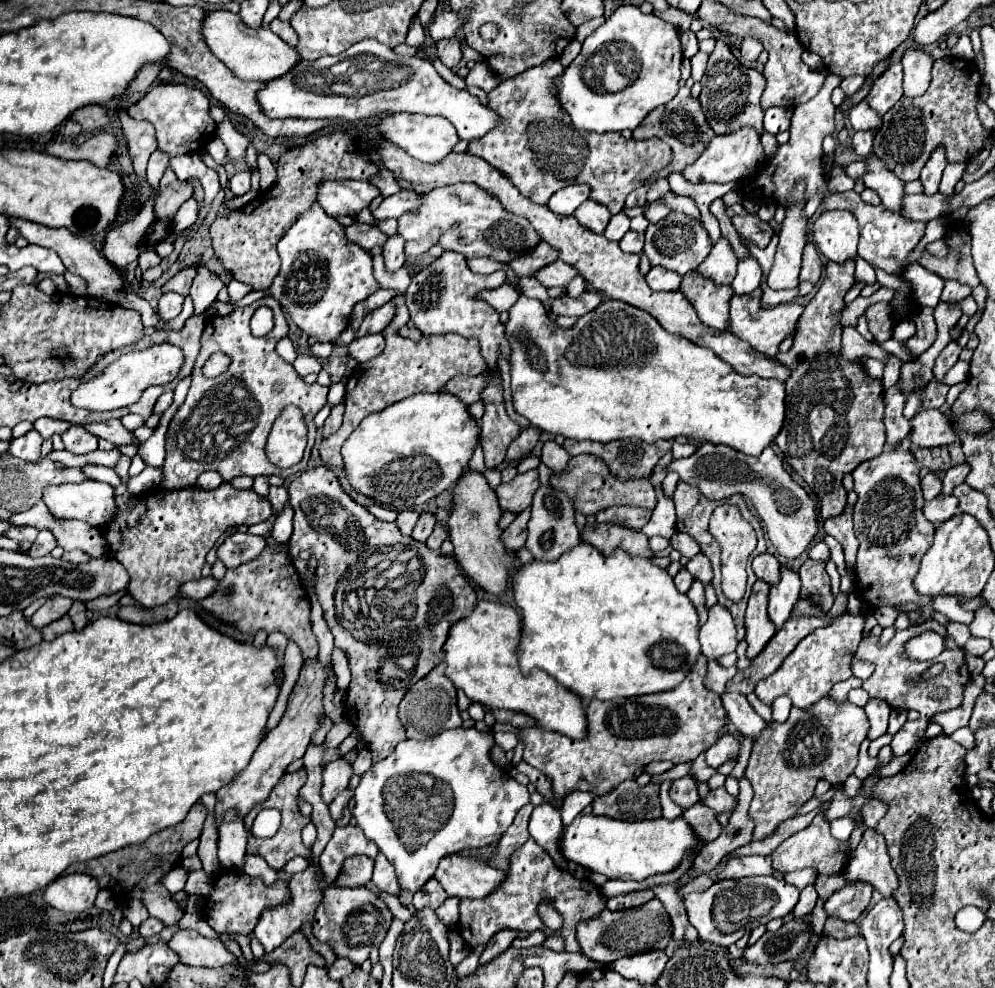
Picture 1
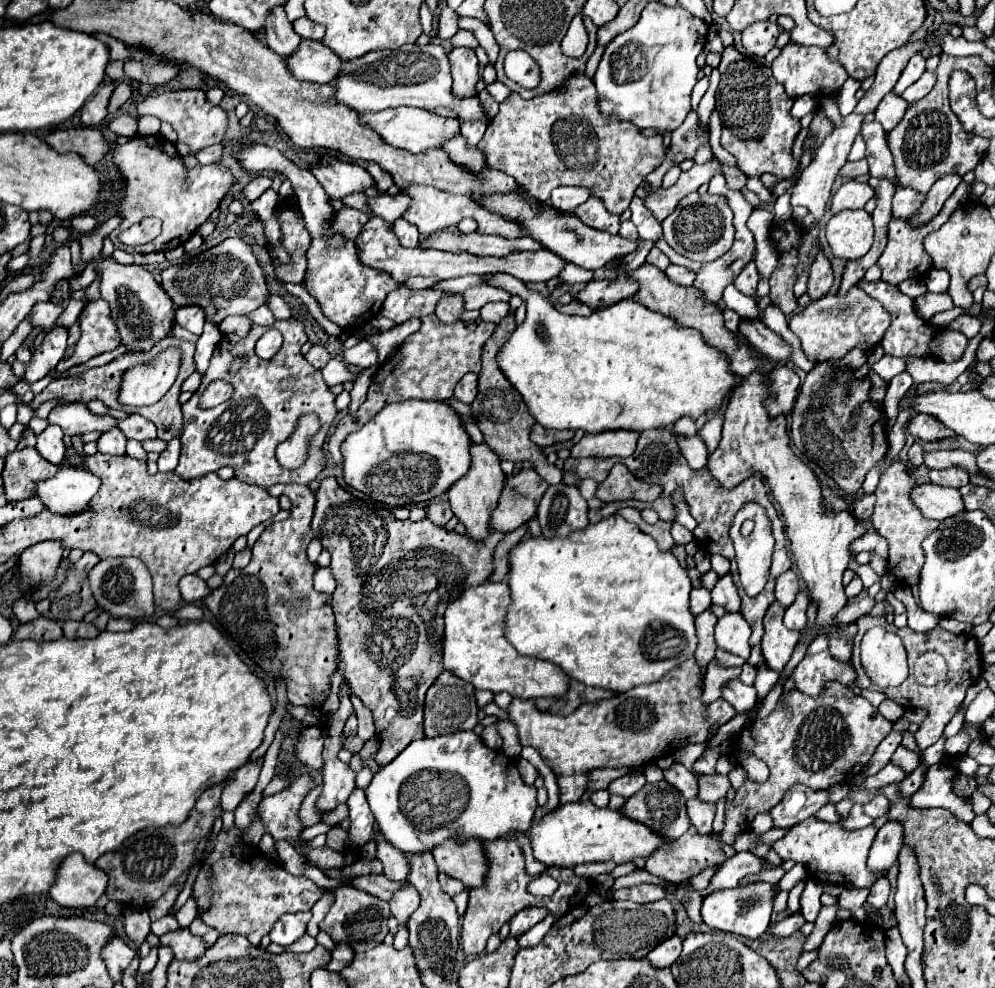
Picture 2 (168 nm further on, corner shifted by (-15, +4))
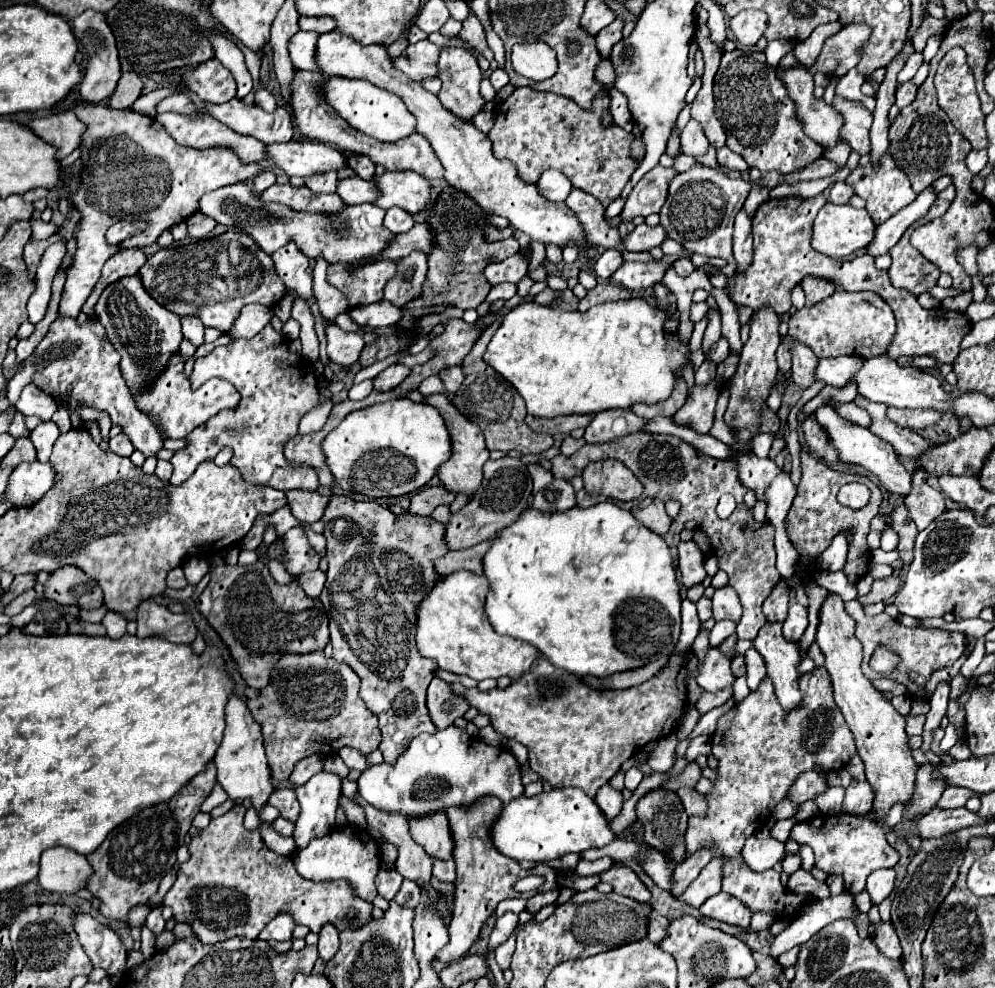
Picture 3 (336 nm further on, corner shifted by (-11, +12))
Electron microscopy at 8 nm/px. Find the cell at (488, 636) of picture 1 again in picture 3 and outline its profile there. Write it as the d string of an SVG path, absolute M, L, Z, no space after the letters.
M457 571L441 579L417 609L417 649L423 657L435 659L439 669L467 675L477 682L499 677L521 679L533 669L539 651L533 645L493 631L485 615L487 591L487 579L469 571Z

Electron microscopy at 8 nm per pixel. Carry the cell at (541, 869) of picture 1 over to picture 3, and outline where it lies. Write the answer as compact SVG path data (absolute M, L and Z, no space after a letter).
M483 797L477 801L477 805L471 811L463 811L463 809L455 809L449 807L447 809L447 817L451 823L451 833L455 839L455 863L457 863L457 879L455 879L455 909L453 909L453 917L449 923L449 945L443 947L437 953L439 961L451 963L461 959L471 945L479 939L483 925L487 923L487 919L493 915L495 907L499 901L507 899L507 897L521 897L527 899L527 893L517 893L513 889L515 881L519 881L519 877L525 877L527 873L539 873L545 877L543 887L539 887L539 891L551 891L559 887L557 881L557 869L549 867L547 863L535 865L533 869L525 871L515 859L505 857L491 839L491 827L495 823L495 819L501 815L503 803L495 797Z

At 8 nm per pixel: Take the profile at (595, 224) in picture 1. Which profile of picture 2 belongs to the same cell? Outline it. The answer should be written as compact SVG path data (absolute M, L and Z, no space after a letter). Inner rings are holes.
M589 197L583 205L575 207L573 211L585 225L599 229L599 231L607 231L611 235L617 235L619 231L619 215L611 215L609 211L605 211L603 201ZM607 225L607 227L605 227Z

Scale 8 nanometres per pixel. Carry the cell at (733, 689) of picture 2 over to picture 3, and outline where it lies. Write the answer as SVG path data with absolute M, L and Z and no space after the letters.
M711 649L699 671L697 683L709 693L721 691L723 687L733 687L735 675L731 671L731 659L721 655L717 649Z

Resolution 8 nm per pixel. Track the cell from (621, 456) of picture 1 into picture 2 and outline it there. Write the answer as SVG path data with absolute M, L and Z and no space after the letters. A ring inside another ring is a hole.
M657 429L657 431L643 431L641 437L639 437L639 441L637 441L635 453L633 453L631 457L627 457L627 459L591 459L591 457L585 457L571 462L572 465L567 464L570 462L570 459L572 460L572 458L569 458L565 462L563 471L571 469L571 471L575 471L575 475L577 475L579 479L591 477L591 479L595 479L595 481L603 481L603 479L607 477L607 471L609 471L617 461L621 461L621 463L625 463L625 465L629 467L629 471L631 471L637 479L647 481L647 483L657 483L657 485L661 485L661 487L663 487L661 499L655 499L655 501L651 503L651 507L653 507L653 509L659 513L659 517L665 519L665 521L673 521L673 519L675 519L675 505L673 505L671 497L673 497L675 489L683 489L683 493L685 493L685 503L689 505L691 515L693 515L693 519L697 521L697 535L695 535L695 539L697 539L701 545L707 545L711 553L717 553L717 555L723 555L723 557L729 559L730 573L738 588L739 595L741 595L741 599L743 599L741 615L745 617L745 621L751 625L751 631L753 631L749 643L751 643L751 645L757 645L757 643L761 641L761 637L763 637L763 617L765 617L765 611L769 609L769 605L773 603L773 583L775 583L775 579L777 579L781 573L785 573L785 571L791 569L791 561L789 561L787 547L785 547L785 545L787 545L787 539L785 539L785 531L783 531L783 521L777 517L775 507L773 507L771 501L767 499L767 491L765 491L765 485L763 485L763 477L761 477L761 475L751 475L749 479L745 479L745 481L739 483L737 487L725 489L725 487L719 485L719 481L713 479L713 475L709 473L707 467L703 467L703 469L699 469L699 471L691 469L691 467L685 463L681 451L679 451L677 437L675 437L673 433L663 431L663 429ZM745 501L755 501L755 503L759 503L759 505L765 509L765 513L767 513L767 517L769 517L769 521L771 521L773 537L775 537L775 549L773 549L769 577L763 591L761 591L757 597L749 597L741 587L733 541L731 541L731 537L729 537L729 527L731 527L731 523L733 523L733 517L735 517L735 513L745 505Z

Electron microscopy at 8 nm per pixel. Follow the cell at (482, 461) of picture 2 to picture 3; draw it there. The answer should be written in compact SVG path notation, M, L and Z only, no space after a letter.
M431 395L431 397L425 397L425 403L433 405L435 409L439 409L439 413L443 415L445 419L445 425L451 433L451 441L453 441L453 455L447 463L443 463L439 467L439 479L441 483L447 487L447 491L455 491L455 495L463 493L467 497L475 495L475 491L479 489L479 483L483 483L483 465L485 461L489 459L489 449L485 445L485 439L483 439L483 433L479 431L479 427L475 423L471 423L469 419L465 419L449 401L445 395Z

